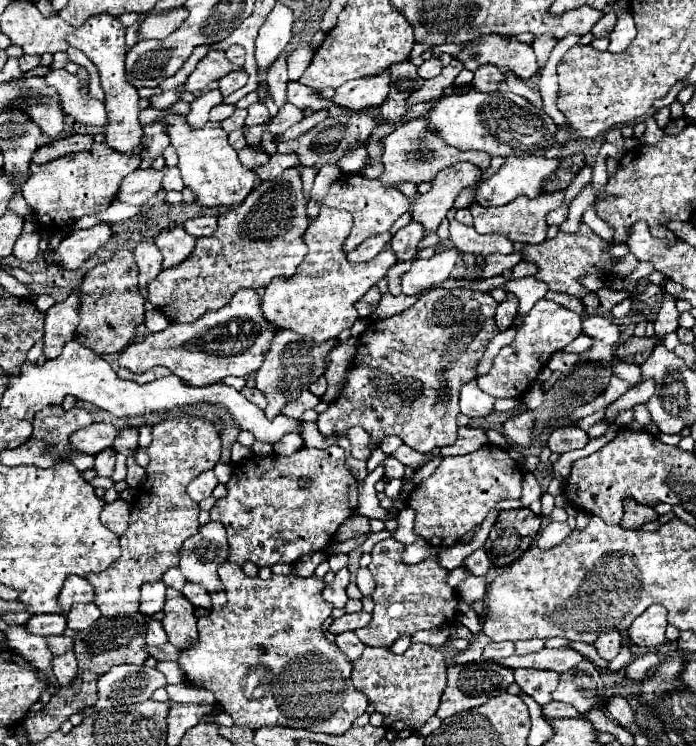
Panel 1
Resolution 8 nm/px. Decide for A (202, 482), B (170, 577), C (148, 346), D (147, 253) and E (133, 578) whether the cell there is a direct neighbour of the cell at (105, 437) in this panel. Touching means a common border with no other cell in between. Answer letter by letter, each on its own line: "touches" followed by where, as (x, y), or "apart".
A: apart
B: apart
C: apart
D: apart
E: apart

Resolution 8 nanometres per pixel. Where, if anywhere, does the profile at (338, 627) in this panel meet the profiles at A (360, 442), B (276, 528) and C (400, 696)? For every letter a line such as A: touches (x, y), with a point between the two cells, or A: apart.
A: apart
B: apart
C: apart

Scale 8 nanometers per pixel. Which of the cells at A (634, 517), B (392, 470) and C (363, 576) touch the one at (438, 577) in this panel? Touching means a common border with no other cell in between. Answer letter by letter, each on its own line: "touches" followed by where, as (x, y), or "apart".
A: apart
B: apart
C: touches (374, 580)

